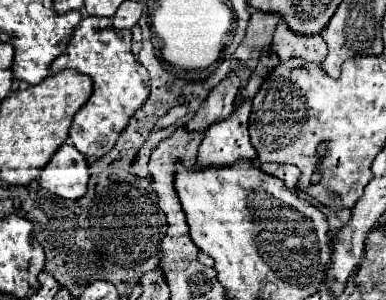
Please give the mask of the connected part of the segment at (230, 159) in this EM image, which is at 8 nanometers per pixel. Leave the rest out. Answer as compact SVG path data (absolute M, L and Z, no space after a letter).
M250 102L240 104L226 122L216 122L204 136L198 148L198 168L234 166L240 160L256 160L256 150L248 136Z

